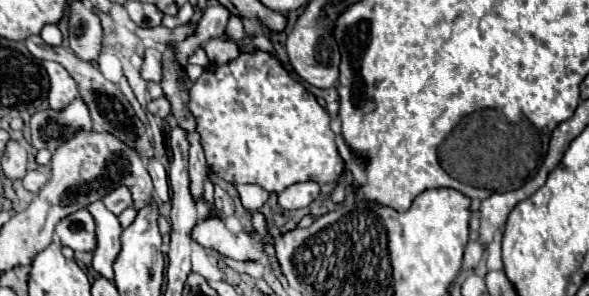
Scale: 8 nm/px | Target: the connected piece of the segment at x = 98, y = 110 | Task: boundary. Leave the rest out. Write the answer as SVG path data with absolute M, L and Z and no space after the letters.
M40 35L28 37L28 39L26 39L26 47L28 47L28 51L30 51L36 59L52 59L52 61L60 63L60 65L74 77L74 81L78 83L80 97L82 97L82 101L86 103L86 107L88 107L88 111L90 111L94 129L98 129L98 131L108 131L108 133L116 135L116 137L122 139L128 147L134 147L140 157L152 157L152 155L154 155L154 147L152 147L152 143L150 143L150 135L148 135L146 127L144 127L142 121L136 117L132 105L126 101L126 97L122 95L122 91L118 89L118 85L114 85L114 83L110 83L108 79L104 79L102 73L98 73L98 71L96 71L92 65L88 65L86 61L78 59L74 53L66 51L62 45L60 45L60 47L46 45Z

